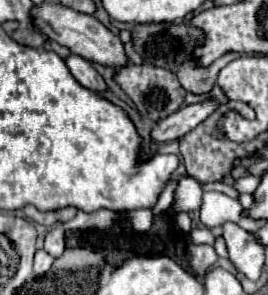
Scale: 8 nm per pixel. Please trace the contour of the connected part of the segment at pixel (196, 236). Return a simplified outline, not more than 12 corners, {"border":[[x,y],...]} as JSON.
{"border":[[207,227],[191,229],[193,245],[213,246],[215,235]]}

